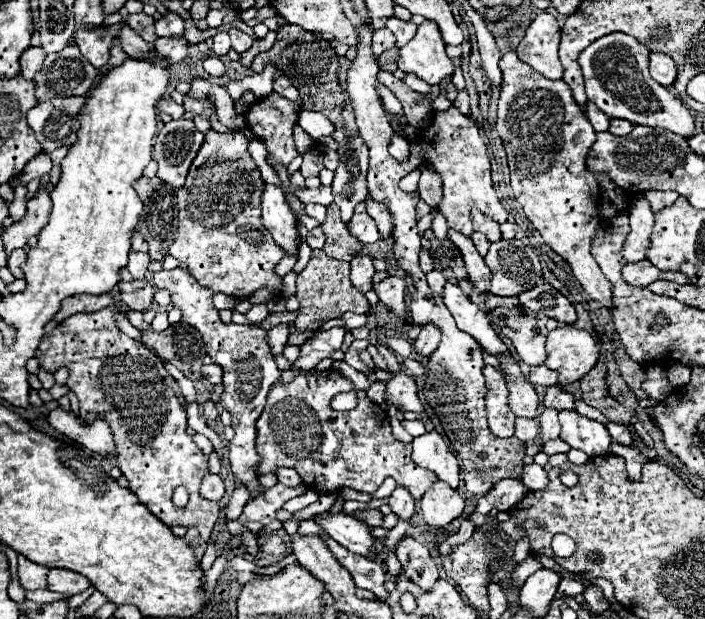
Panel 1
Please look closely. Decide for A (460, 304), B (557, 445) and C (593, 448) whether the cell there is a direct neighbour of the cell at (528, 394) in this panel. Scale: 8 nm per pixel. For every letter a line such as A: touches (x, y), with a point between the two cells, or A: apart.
A: touches (506, 357)
B: apart
C: apart

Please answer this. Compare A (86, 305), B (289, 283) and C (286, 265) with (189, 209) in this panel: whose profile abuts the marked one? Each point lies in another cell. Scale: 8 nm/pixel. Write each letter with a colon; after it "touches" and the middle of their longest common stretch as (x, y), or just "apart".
A: apart
B: touches (283, 286)
C: touches (277, 266)

